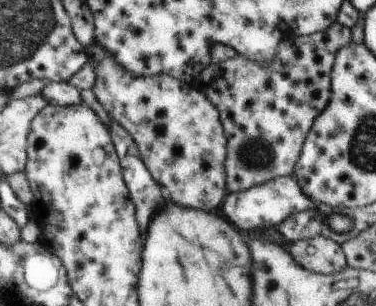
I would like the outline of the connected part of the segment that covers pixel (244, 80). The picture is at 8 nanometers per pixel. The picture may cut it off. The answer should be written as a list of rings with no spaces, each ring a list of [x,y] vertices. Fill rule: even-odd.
[[[335,22],[327,31],[312,36],[287,36],[278,45],[277,55],[270,64],[261,65],[246,55],[238,54],[221,63],[212,63],[194,81],[198,90],[208,94],[209,99],[220,109],[221,119],[228,134],[229,192],[243,192],[277,176],[288,176],[296,171],[304,143],[313,124],[327,109],[332,99],[332,71],[340,49],[353,43],[353,31],[341,22]]]

